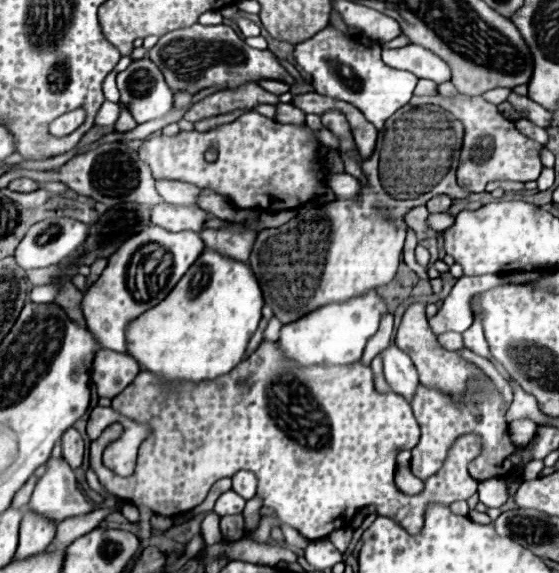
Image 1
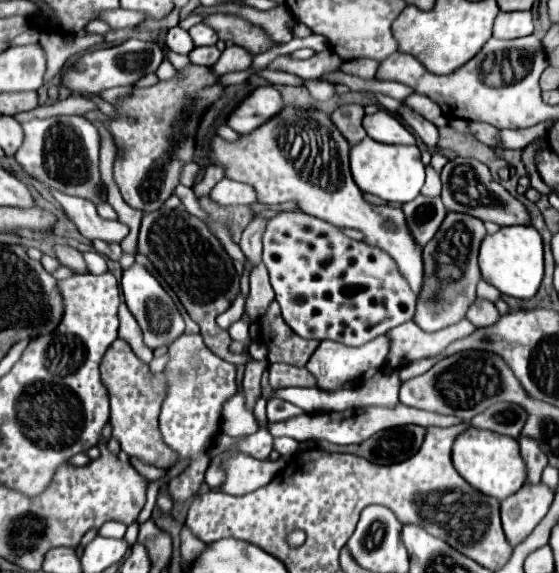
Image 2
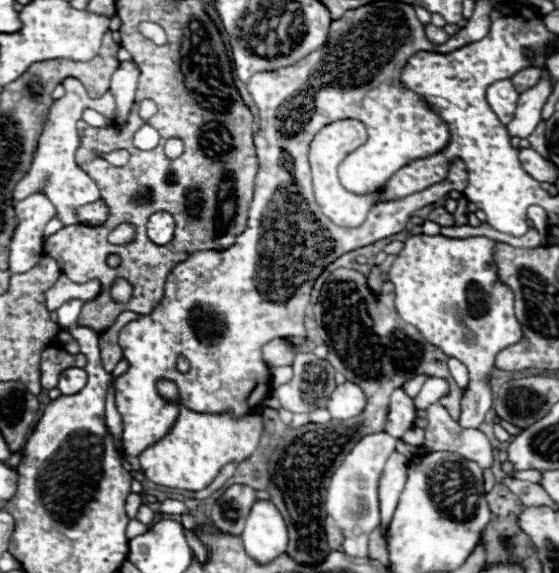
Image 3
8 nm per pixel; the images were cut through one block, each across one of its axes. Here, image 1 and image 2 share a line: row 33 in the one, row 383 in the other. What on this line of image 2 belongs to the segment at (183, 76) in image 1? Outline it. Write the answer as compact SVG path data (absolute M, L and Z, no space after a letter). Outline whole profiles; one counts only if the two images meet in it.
M182 334L170 348L170 362L164 368L168 376L168 394L160 412L160 432L164 442L178 452L180 458L192 458L190 466L176 478L168 482L168 490L174 500L188 500L198 494L200 484L204 482L204 472L208 468L208 454L202 452L208 440L216 438L222 404L236 394L236 366L214 356L204 344L200 334Z

